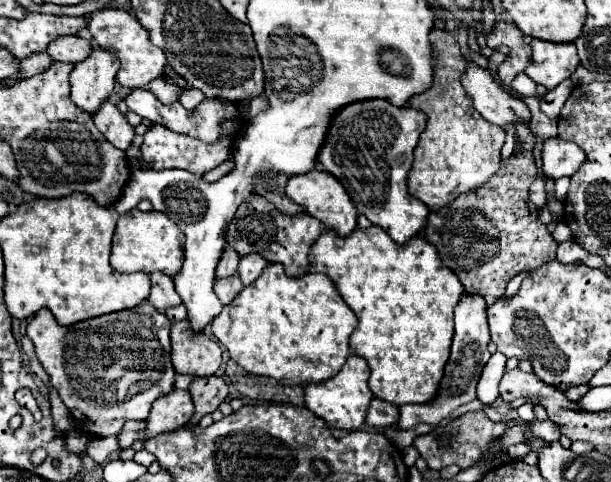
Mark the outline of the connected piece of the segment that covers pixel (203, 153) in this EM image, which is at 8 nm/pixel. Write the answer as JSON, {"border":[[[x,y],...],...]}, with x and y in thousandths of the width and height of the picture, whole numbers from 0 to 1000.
{"border":[[[376,247],[363,251],[360,288],[350,297],[334,297],[331,288],[311,280],[295,280],[268,259],[245,259],[242,272],[236,276],[236,297],[229,305],[229,317],[249,351],[308,351],[321,363],[334,363],[337,355],[360,342],[380,317],[380,297],[383,297],[383,251]]]}

